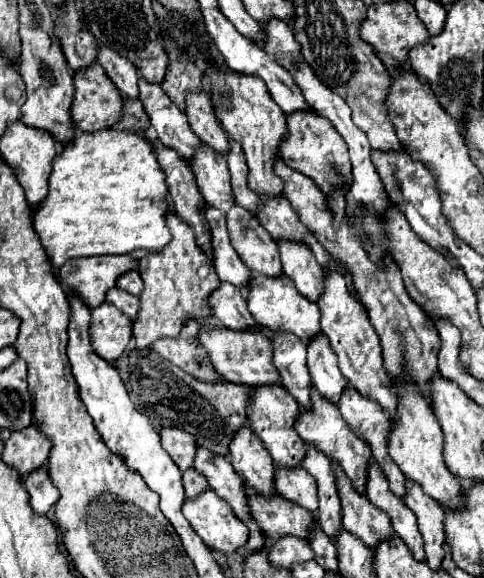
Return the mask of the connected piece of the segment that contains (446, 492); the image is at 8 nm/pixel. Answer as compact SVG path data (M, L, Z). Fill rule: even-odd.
M396 381L394 389L398 391L400 401L398 415L396 419L392 419L392 433L388 441L390 457L398 463L404 477L416 481L428 497L432 497L440 505L460 505L460 479L454 477L444 463L444 437L440 423L436 421L436 415L430 409L430 403L426 403L426 399L418 393L412 381Z

